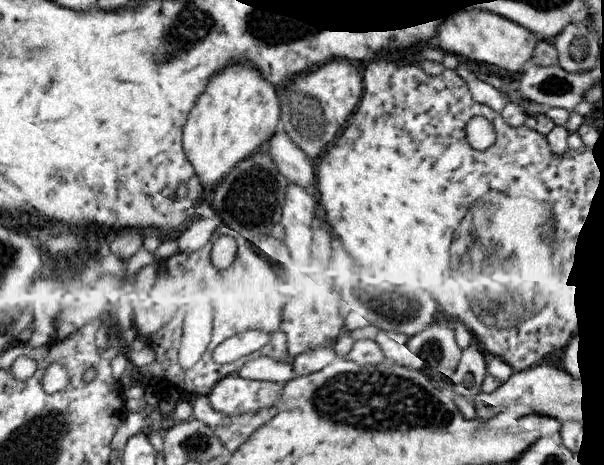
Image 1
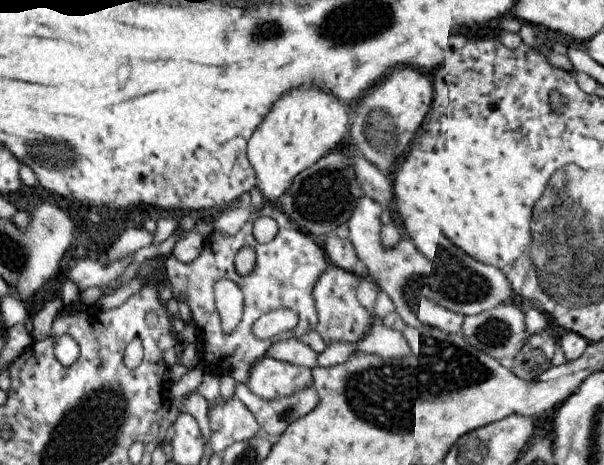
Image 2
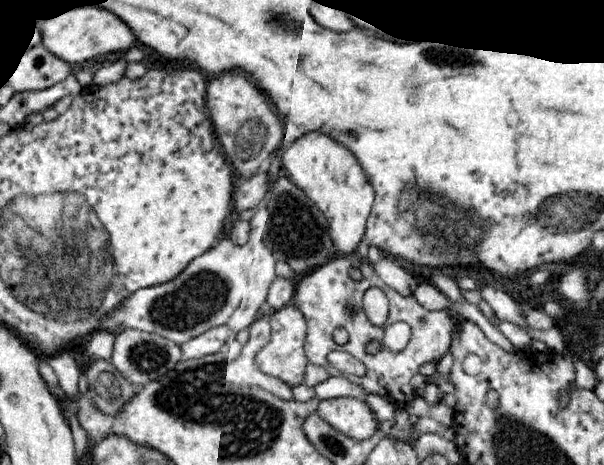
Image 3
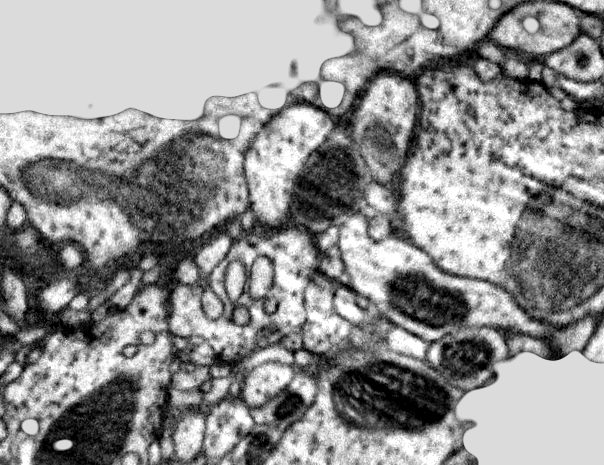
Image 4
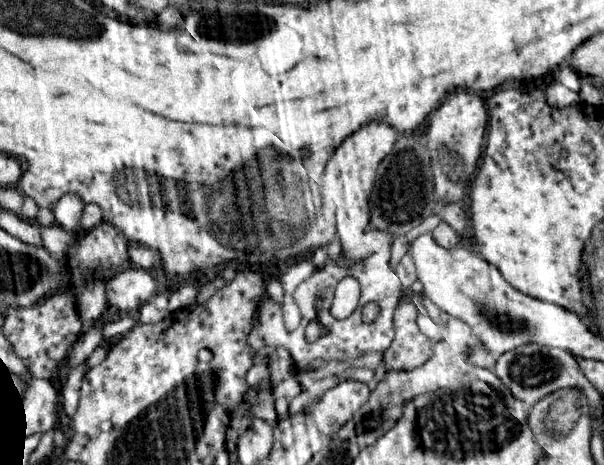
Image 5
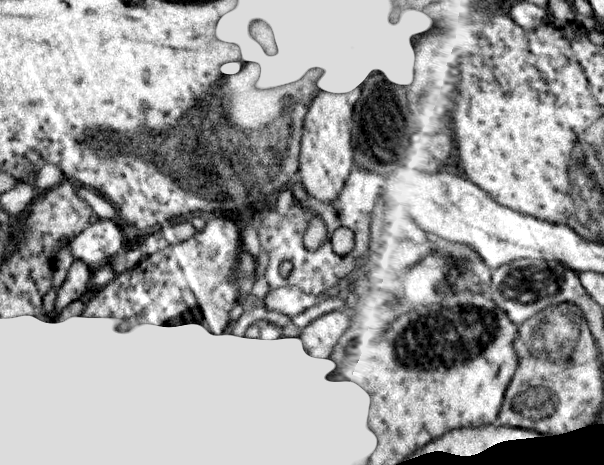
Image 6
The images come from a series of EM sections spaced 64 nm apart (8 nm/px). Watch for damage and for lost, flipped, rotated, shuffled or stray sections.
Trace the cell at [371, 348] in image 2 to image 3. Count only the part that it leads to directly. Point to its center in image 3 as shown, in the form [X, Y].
[241, 372]

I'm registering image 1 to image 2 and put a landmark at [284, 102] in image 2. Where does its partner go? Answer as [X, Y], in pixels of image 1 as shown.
[218, 94]

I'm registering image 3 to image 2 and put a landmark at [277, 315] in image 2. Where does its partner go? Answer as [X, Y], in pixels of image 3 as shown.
[347, 355]

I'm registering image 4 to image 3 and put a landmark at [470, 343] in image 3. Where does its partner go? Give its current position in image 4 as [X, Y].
[144, 320]

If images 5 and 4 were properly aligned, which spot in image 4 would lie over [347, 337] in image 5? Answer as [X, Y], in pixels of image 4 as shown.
[266, 320]

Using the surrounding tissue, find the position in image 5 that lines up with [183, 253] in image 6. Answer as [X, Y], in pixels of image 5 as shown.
[214, 307]

